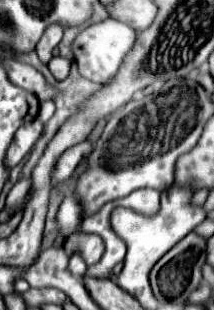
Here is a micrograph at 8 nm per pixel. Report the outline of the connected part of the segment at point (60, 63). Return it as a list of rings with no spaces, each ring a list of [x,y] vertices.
[[[54,56],[48,63],[48,68],[57,80],[65,79],[70,70],[71,61],[59,56]]]

